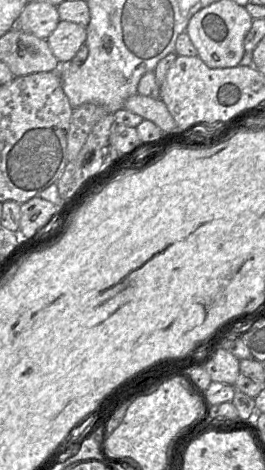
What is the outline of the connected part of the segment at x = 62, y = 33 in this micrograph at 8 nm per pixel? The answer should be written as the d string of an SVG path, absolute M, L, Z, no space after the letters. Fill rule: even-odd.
M61 21L48 36L46 42L59 63L70 62L86 40L86 28L82 25Z

